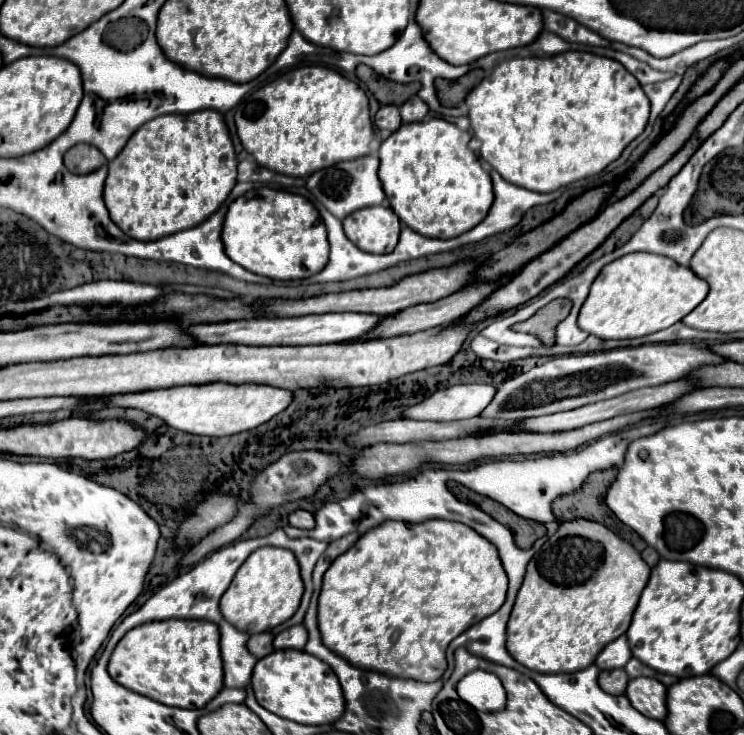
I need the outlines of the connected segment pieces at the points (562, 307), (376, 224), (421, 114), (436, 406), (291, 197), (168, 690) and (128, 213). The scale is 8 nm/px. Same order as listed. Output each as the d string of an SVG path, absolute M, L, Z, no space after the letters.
M553 300L547 306L543 306L539 312L535 312L529 320L515 324L515 332L529 332L539 336L539 340L545 346L555 344L555 328L557 324L569 314L571 302L569 300Z
M369 206L349 214L343 220L347 238L371 254L389 254L395 250L401 222L391 208Z
M417 96L411 98L411 100L407 100L399 109L403 123L419 122L419 120L423 120L423 118L427 116L427 112L429 112L427 104L425 104L421 98L417 98Z
M461 384L437 390L423 402L403 410L401 418L407 420L433 420L451 422L477 416L495 396L495 388L489 384Z
M257 188L231 202L221 238L233 262L271 280L309 278L329 260L327 230L317 208L307 198L283 190Z
M157 620L129 630L115 646L109 674L125 688L177 708L203 708L223 688L219 626L207 620Z
M199 110L199 112L191 112L191 114L165 114L165 116L157 116L151 122L143 124L129 138L127 146L119 152L119 156L109 162L109 176L105 180L105 204L107 204L107 210L111 214L111 220L127 236L131 236L135 240L155 240L155 238L163 238L163 236L175 234L179 230L187 230L187 228L197 226L203 220L207 220L227 200L227 196L233 190L235 182L237 182L237 156L235 156L235 150L233 150L233 144L231 144L231 138L229 138L229 130L227 130L227 124L225 124L221 112L215 112L215 110Z

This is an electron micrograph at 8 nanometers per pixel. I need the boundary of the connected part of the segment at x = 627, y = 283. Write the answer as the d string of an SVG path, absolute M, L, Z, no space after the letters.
M633 252L609 262L595 278L591 292L579 312L579 328L603 338L623 340L665 330L685 318L701 300L705 300L709 284L691 268L677 264L661 254Z

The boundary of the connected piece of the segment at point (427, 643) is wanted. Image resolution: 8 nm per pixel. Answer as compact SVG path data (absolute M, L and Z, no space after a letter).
M385 520L365 532L323 576L319 596L323 644L363 670L375 670L393 678L435 682L447 670L445 650L453 638L475 622L501 608L507 594L507 574L497 548L473 528L449 520L425 520L419 524Z

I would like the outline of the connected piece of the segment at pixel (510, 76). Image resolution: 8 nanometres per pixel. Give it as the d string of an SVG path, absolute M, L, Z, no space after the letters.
M587 52L503 60L489 78L471 90L465 104L469 106L473 134L481 140L481 158L507 182L531 188L533 192L553 192L599 174L619 158L623 148L643 132L649 120L649 100L635 76L615 60Z

